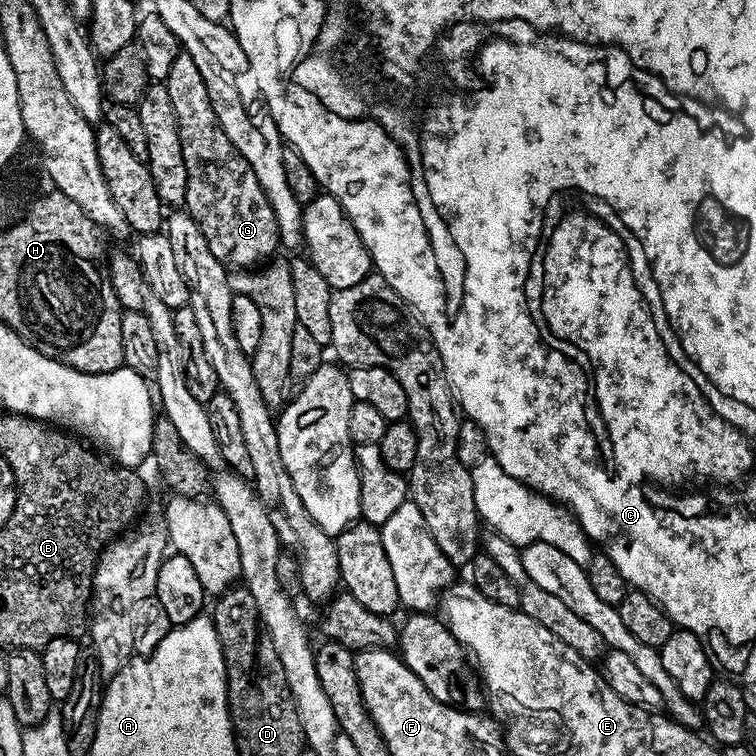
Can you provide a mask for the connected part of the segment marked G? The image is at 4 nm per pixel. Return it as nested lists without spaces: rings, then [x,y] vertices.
[[[177,51],[174,66],[170,66],[166,83],[170,90],[170,102],[174,102],[174,114],[178,118],[182,158],[186,158],[186,198],[183,207],[194,218],[194,222],[198,222],[206,238],[206,246],[210,246],[210,254],[214,254],[214,258],[218,258],[221,264],[236,270],[248,270],[253,266],[263,265],[273,255],[271,252],[281,247],[280,231],[278,222],[274,218],[274,210],[258,178],[254,178],[250,162],[246,162],[246,158],[238,154],[230,138],[226,138],[222,126],[218,126],[214,106],[210,106],[210,94],[206,90],[206,82],[202,82],[198,65],[194,63],[194,58],[190,58],[188,52]]]

